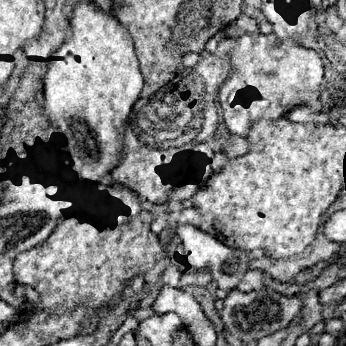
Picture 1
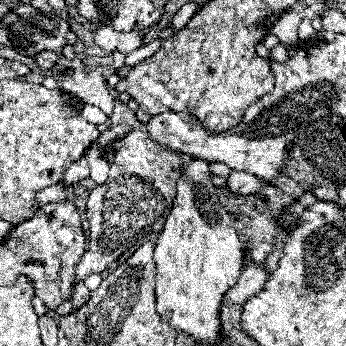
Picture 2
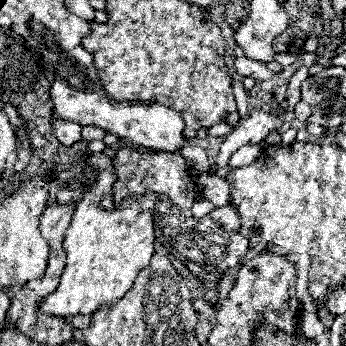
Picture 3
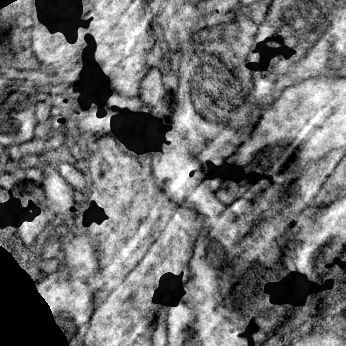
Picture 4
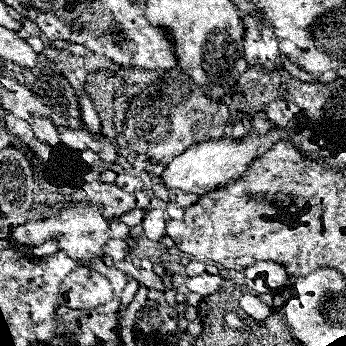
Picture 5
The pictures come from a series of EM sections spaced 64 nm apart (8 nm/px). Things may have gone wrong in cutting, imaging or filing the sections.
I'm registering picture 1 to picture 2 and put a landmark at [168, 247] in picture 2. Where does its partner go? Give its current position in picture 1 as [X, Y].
[126, 85]

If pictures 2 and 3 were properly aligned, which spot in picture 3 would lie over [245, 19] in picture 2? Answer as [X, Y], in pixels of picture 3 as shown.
[138, 3]

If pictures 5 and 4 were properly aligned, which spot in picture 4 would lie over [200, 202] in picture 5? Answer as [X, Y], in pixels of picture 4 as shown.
[145, 169]

